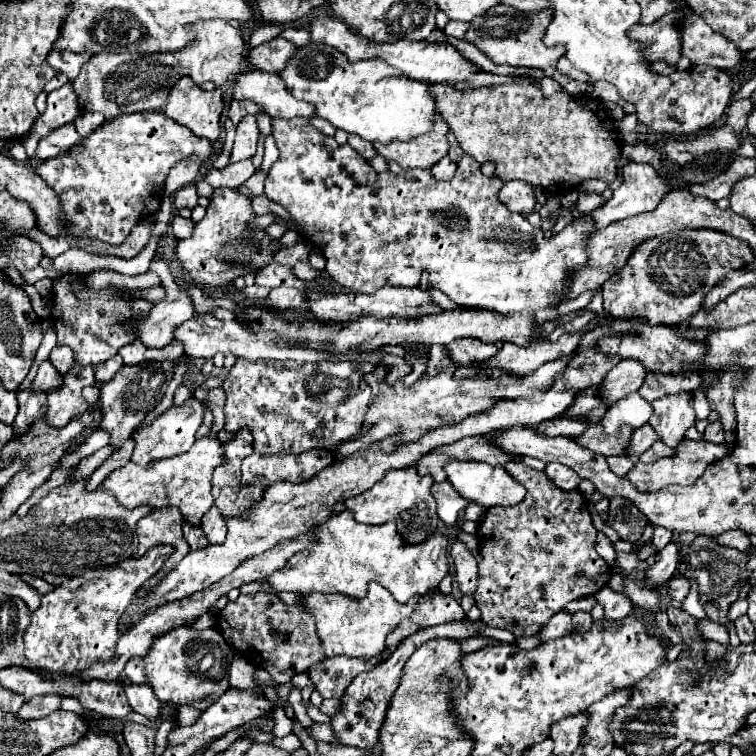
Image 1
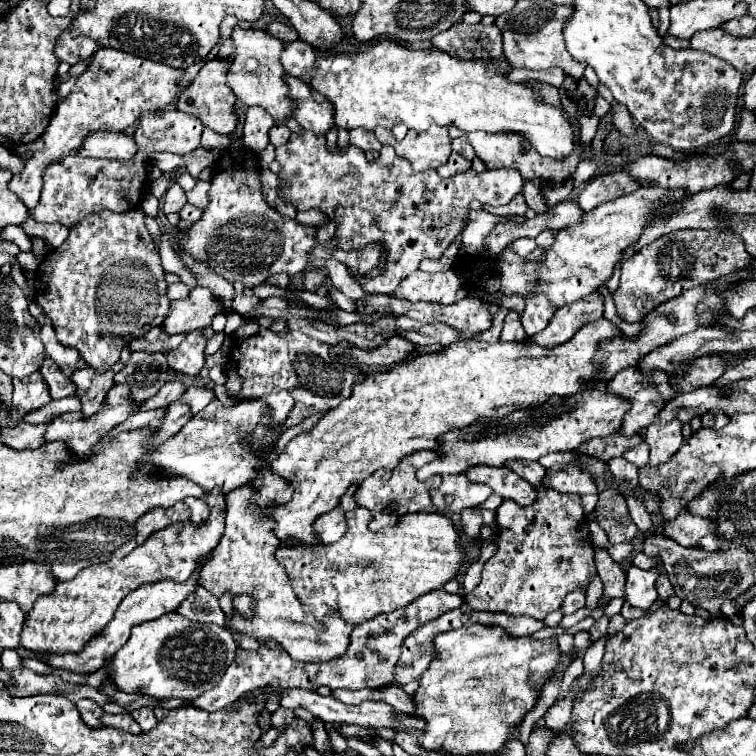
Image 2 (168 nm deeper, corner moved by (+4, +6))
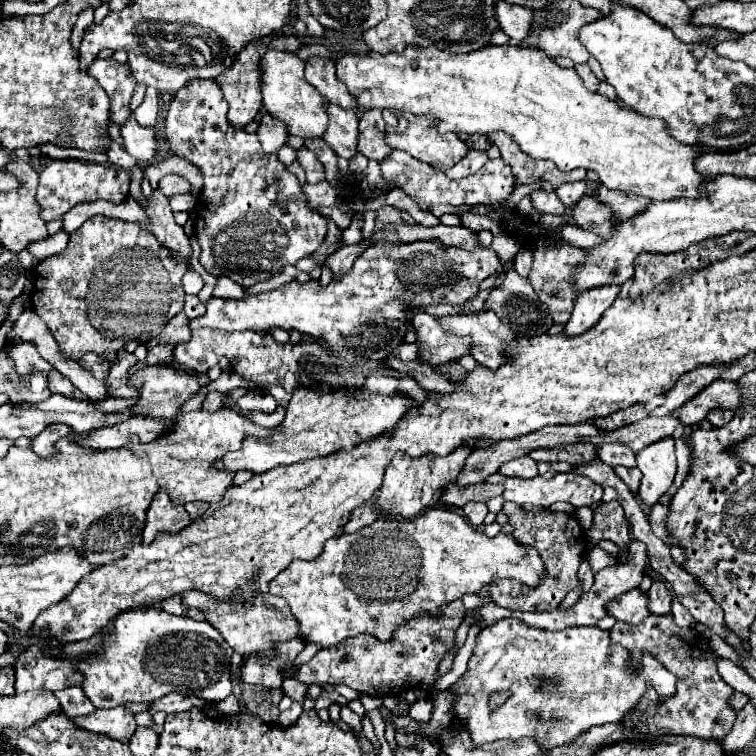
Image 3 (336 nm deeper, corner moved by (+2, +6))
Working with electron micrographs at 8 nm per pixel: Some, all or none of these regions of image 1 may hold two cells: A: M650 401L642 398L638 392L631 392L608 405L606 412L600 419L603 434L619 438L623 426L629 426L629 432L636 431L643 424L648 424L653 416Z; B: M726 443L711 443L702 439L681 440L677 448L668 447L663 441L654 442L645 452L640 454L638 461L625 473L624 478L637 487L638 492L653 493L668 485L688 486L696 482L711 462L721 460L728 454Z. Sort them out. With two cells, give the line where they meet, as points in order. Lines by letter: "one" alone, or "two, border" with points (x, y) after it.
A: one
B: two, border (676, 448), (673, 455), (658, 457), (650, 462), (638, 461)

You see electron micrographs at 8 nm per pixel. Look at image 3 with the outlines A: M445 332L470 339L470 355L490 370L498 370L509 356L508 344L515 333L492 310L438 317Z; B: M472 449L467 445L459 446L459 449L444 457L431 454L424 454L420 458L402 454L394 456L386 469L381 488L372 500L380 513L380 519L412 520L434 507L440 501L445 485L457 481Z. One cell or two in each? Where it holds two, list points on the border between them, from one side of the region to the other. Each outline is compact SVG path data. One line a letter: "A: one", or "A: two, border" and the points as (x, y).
A: one
B: one

